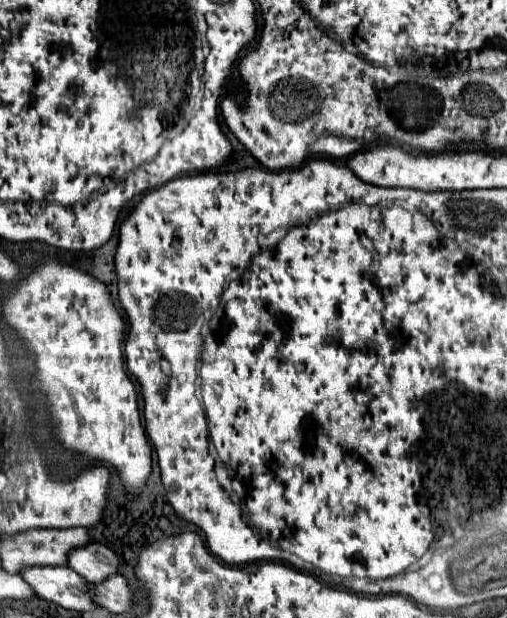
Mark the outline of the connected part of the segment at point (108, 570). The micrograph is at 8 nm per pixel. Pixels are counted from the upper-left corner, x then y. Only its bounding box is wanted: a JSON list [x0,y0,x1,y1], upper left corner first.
[68,542,120,584]

